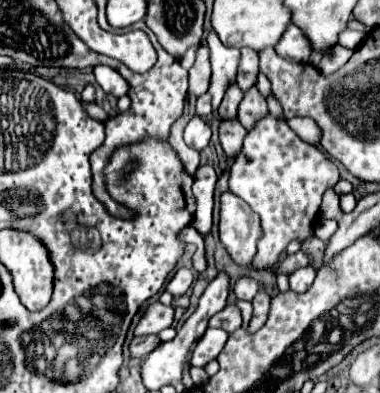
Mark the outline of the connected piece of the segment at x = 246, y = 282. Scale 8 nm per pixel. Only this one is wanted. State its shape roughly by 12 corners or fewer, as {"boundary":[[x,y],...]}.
{"boundary":[[241,276],[233,284],[239,300],[251,300],[259,290],[251,276]]}

